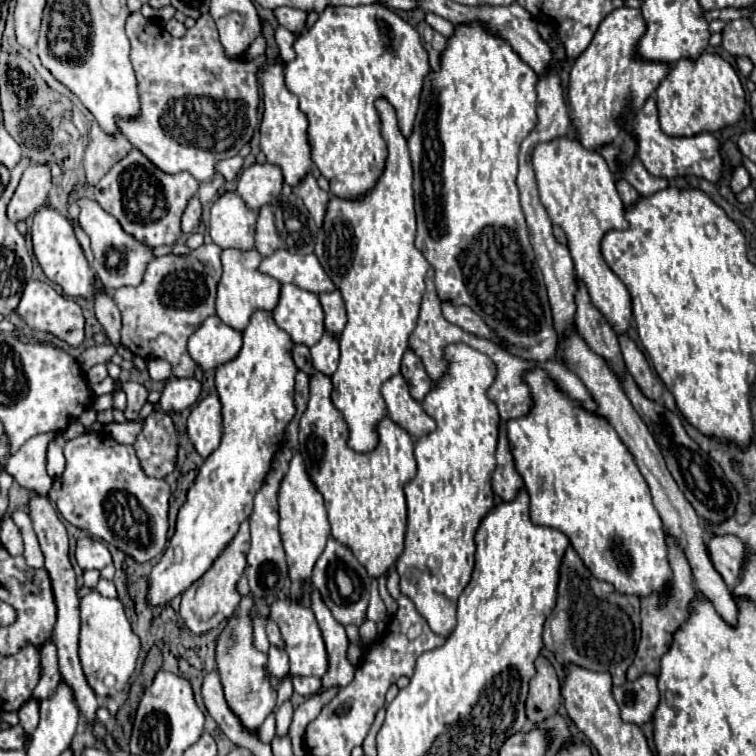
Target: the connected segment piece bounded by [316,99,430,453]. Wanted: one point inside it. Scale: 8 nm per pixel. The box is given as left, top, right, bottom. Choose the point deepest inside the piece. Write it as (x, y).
(366, 246)

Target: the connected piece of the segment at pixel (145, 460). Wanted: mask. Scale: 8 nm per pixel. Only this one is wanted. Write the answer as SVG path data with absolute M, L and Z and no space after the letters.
M156 409L142 423L142 431L134 443L140 467L148 477L166 477L176 465L176 429L172 419Z

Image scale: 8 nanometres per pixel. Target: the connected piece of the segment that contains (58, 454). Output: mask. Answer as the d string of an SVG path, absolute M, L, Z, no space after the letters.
M56 435L50 445L48 445L48 451L46 451L46 471L52 479L60 477L64 473L64 467L66 467L66 459L64 459L64 439L62 435Z

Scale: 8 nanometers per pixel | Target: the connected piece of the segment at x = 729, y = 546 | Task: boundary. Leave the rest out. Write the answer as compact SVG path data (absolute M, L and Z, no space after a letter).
M714 537L708 543L710 557L728 587L738 585L742 565L746 563L746 545L738 537Z

